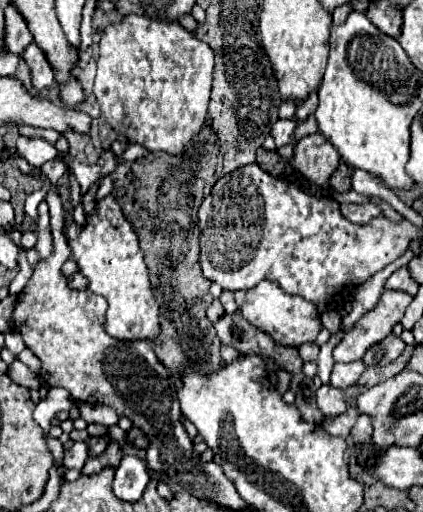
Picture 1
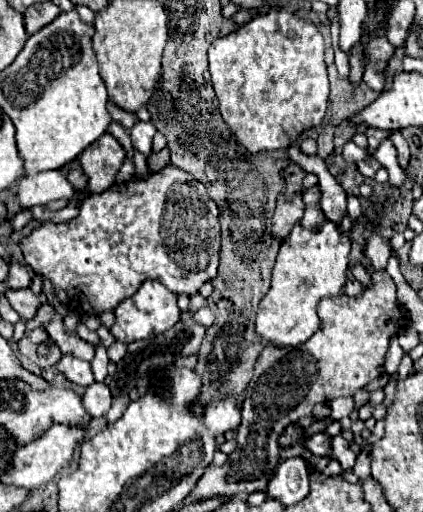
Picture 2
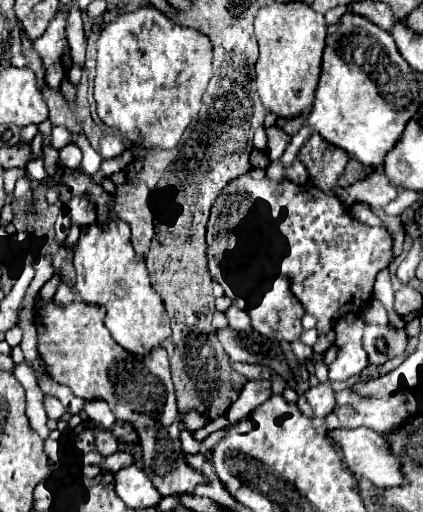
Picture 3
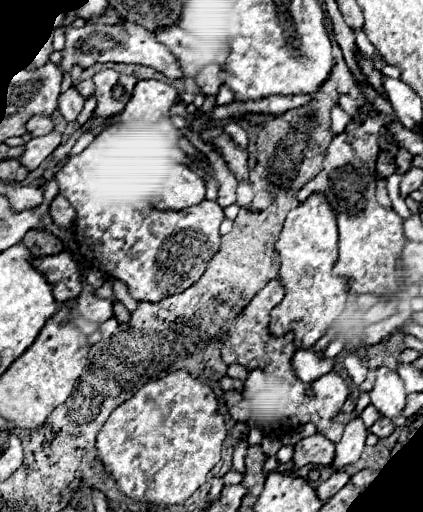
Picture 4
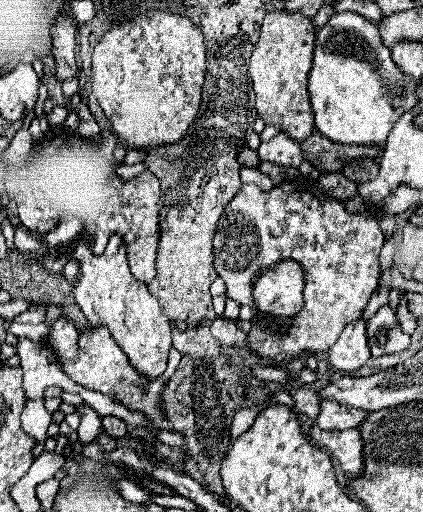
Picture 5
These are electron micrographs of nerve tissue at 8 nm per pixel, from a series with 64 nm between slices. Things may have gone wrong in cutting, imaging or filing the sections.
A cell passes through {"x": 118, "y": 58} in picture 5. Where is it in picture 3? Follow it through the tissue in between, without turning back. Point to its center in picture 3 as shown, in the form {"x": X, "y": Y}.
{"x": 152, "y": 74}

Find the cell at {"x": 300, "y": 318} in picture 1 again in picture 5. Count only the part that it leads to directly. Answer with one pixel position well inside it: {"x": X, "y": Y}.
{"x": 280, "y": 291}

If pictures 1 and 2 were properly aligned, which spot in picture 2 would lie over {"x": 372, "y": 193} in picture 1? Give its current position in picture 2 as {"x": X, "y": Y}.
{"x": 50, "y": 193}

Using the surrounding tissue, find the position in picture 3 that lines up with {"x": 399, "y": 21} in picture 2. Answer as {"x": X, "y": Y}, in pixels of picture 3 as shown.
{"x": 23, "y": 21}

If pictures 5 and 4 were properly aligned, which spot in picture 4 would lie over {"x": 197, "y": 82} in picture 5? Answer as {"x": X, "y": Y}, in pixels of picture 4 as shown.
{"x": 126, "y": 408}

